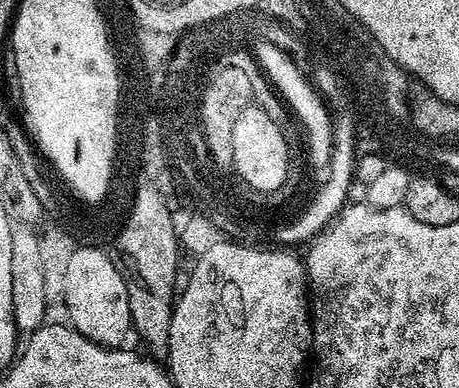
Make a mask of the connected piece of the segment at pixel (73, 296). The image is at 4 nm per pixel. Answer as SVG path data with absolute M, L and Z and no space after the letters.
M78 247L73 250L64 279L66 313L69 324L80 335L92 339L97 345L118 347L126 336L131 336L132 326L128 311L128 287L123 270L98 247Z

